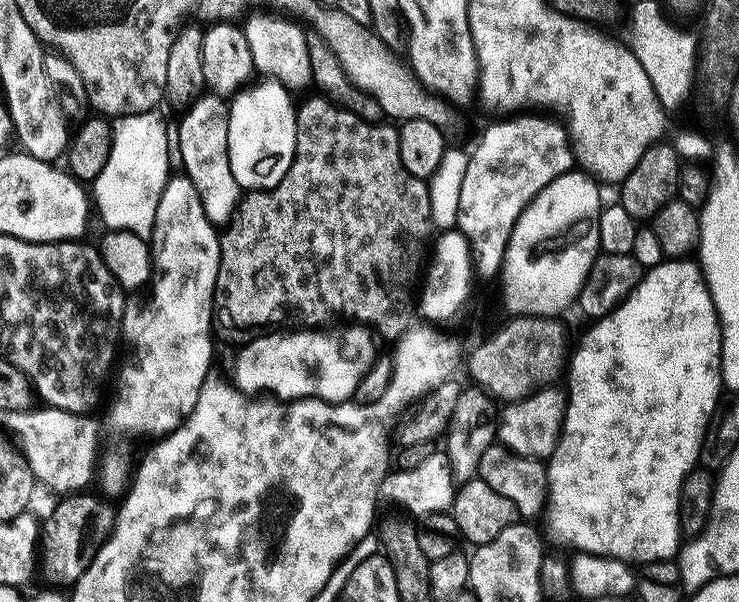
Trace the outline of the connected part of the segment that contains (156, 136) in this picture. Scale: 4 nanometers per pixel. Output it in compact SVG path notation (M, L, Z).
M159 111L133 112L111 121L112 145L110 158L106 158L106 166L102 166L102 174L91 181L90 192L94 197L94 208L100 211L104 219L105 229L131 232L133 236L148 242L152 239L152 227L158 210L158 202L162 198L162 190L170 179L170 165L168 163L168 144L166 143L165 117L159 116Z

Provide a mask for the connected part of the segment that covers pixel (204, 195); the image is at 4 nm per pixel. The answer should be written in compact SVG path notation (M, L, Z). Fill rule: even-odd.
M205 94L189 104L182 118L179 117L180 133L178 142L182 146L182 172L196 187L206 218L217 226L227 225L242 199L242 189L230 172L227 158L227 122L229 105L215 94Z

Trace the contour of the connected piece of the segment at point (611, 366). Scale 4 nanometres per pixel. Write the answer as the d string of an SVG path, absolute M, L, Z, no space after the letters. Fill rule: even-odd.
M668 258L651 265L643 273L640 285L625 298L613 312L601 316L596 324L580 340L580 345L571 353L566 364L568 405L564 411L564 428L560 431L560 441L552 455L547 457L548 502L546 517L552 532L564 544L569 544L576 552L589 552L595 556L609 556L623 560L629 566L652 563L655 560L672 560L682 544L680 530L680 491L682 482L697 467L700 451L705 451L704 435L708 423L716 412L716 403L722 393L722 369L720 366L720 319L712 301L712 295L704 282L704 273L699 263L692 258Z

